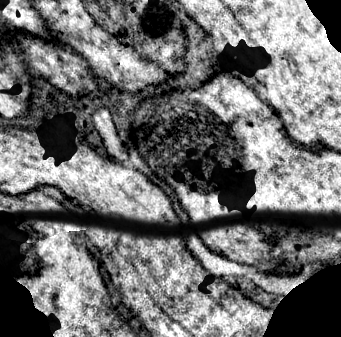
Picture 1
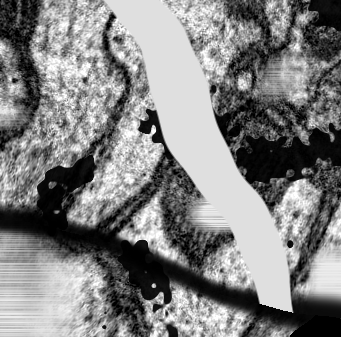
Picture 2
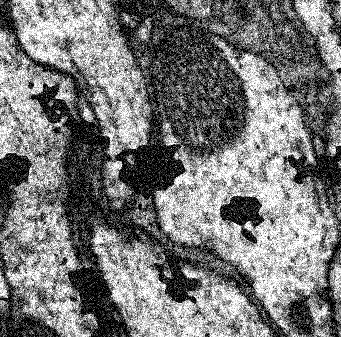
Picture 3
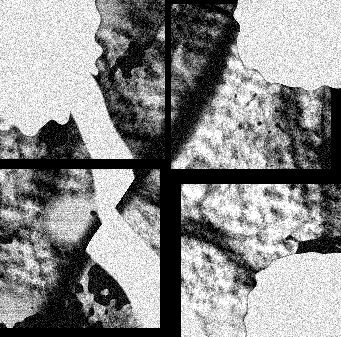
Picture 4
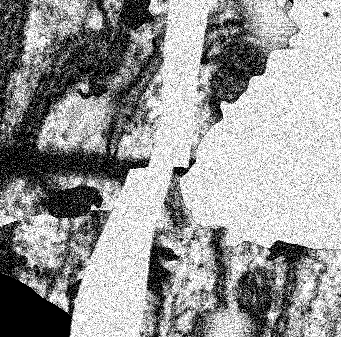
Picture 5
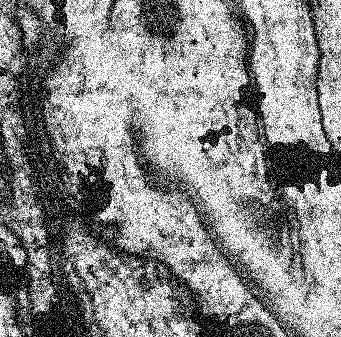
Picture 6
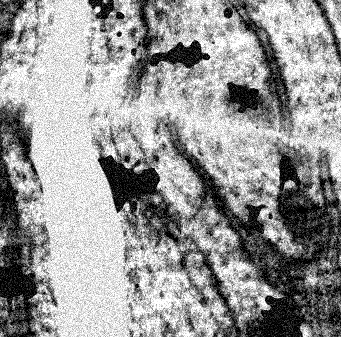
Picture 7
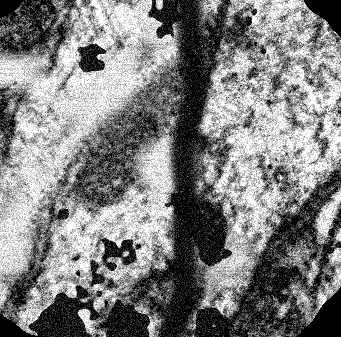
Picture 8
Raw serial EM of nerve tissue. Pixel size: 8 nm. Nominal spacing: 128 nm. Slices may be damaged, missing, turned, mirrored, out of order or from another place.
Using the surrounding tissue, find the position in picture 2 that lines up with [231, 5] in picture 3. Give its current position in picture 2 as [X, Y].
[329, 89]

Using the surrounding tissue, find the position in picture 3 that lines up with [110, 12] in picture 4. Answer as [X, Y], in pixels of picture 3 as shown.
[75, 23]

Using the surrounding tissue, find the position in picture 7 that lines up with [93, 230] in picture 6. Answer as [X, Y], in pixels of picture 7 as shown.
[131, 218]

